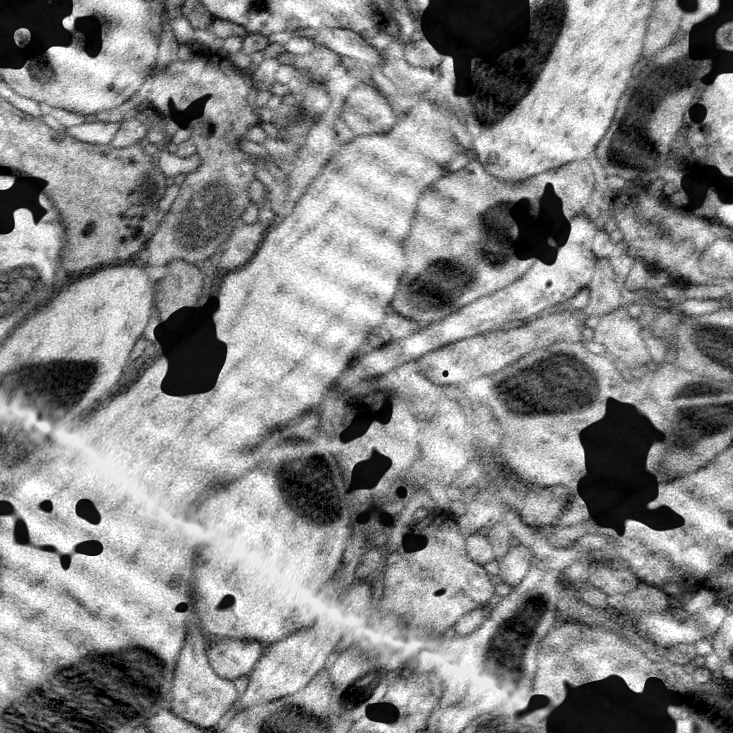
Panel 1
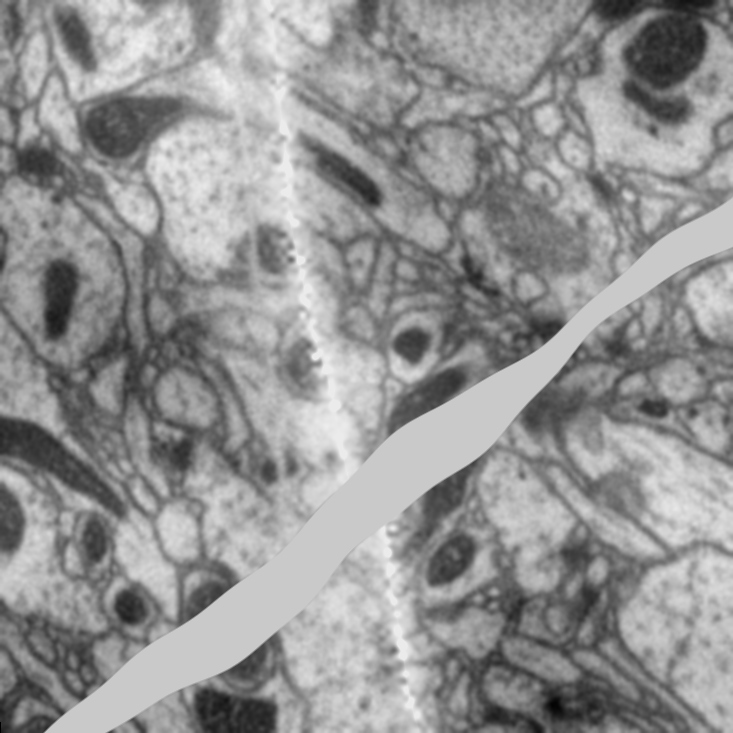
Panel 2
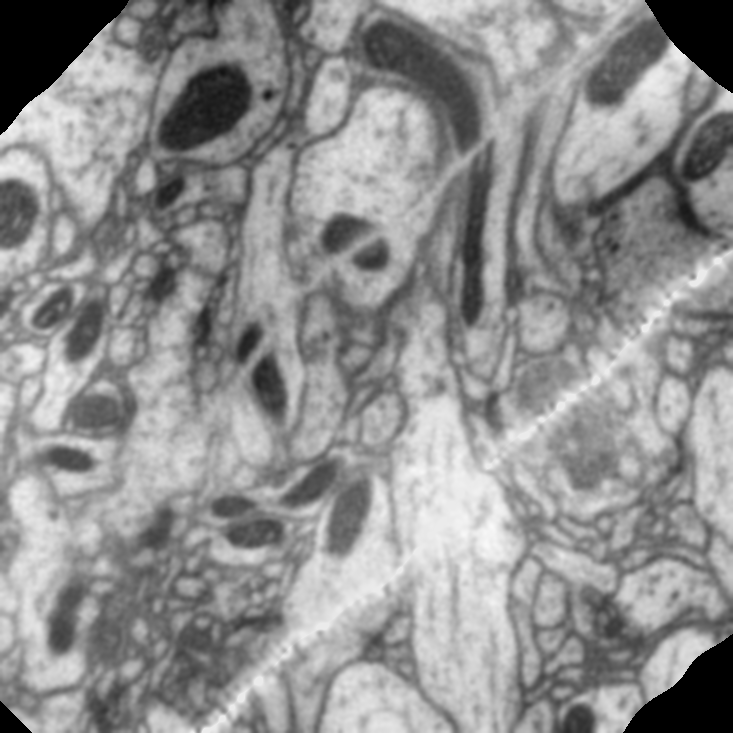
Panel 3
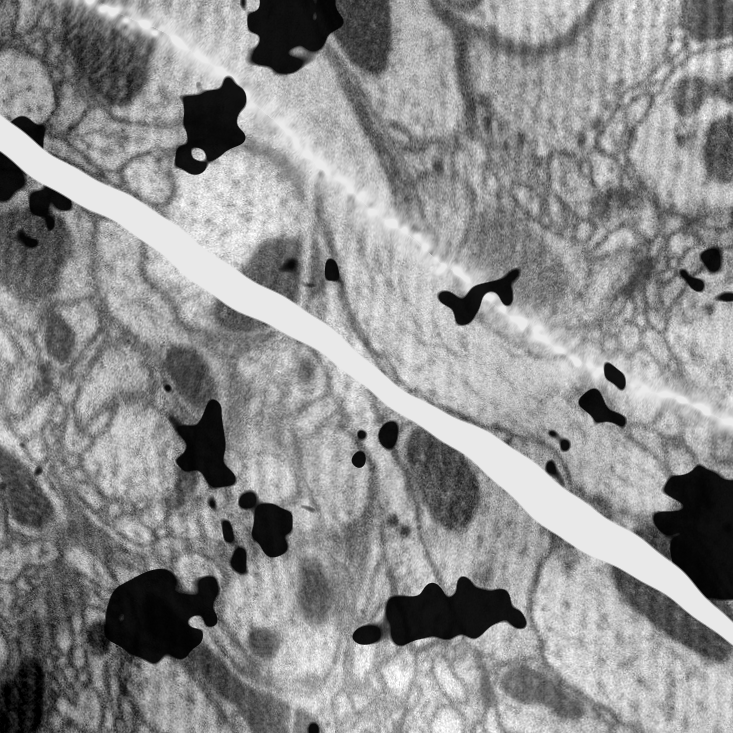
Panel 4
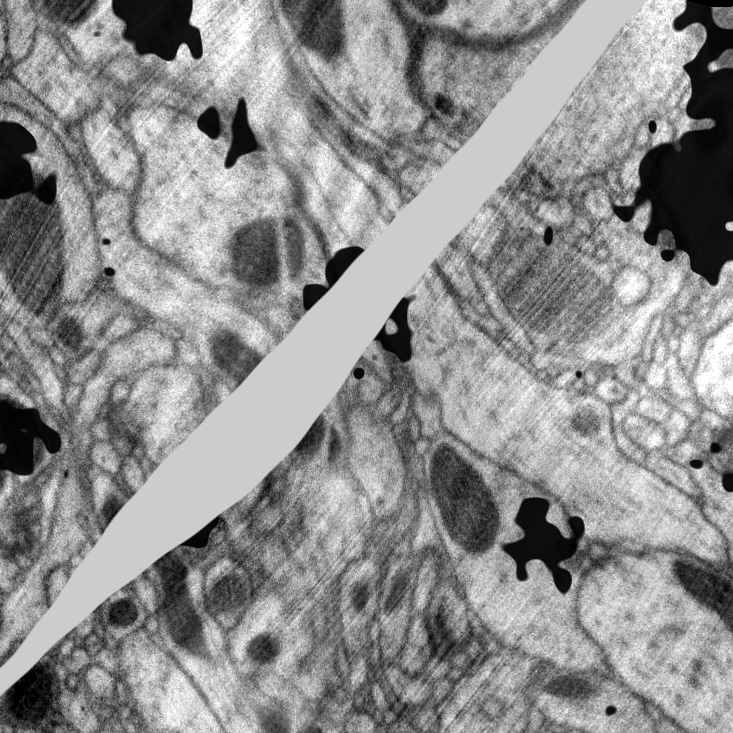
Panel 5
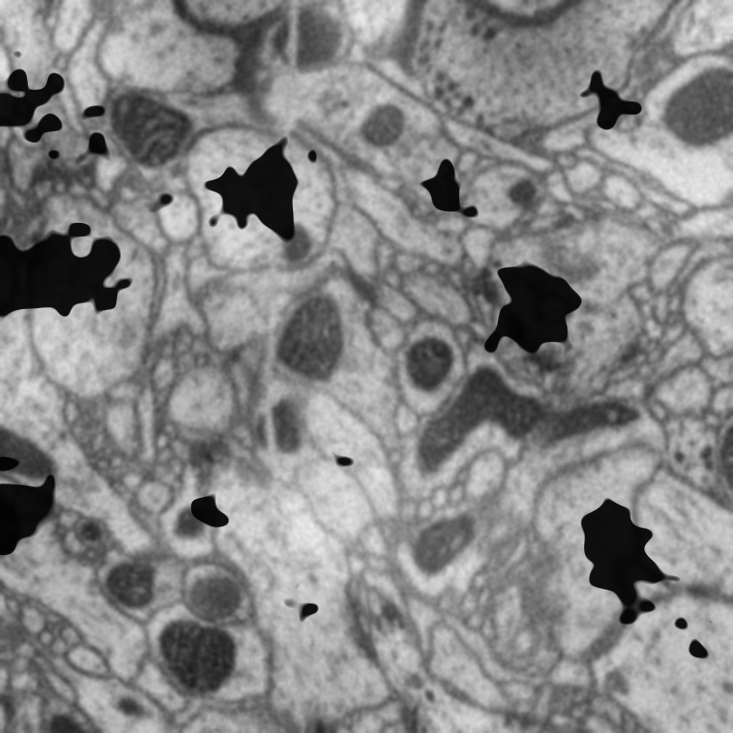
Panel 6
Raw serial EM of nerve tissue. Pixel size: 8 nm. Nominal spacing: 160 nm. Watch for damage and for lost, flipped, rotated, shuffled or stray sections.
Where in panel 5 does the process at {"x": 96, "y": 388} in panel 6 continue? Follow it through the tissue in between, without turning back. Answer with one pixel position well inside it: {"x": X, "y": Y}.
{"x": 25, "y": 228}

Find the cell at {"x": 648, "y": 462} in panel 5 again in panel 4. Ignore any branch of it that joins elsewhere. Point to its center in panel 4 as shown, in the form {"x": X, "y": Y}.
{"x": 683, "y": 465}

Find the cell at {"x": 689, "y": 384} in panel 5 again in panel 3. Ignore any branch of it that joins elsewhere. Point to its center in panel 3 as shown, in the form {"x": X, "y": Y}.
{"x": 623, "y": 536}

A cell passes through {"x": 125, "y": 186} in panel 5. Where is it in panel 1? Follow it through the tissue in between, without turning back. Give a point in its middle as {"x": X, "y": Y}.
{"x": 230, "y": 659}

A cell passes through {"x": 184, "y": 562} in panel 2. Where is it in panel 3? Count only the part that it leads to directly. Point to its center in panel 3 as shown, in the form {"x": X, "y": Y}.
{"x": 120, "y": 354}

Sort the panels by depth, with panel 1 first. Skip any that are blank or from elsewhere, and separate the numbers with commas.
1, 4, 5, 3, 2, 6

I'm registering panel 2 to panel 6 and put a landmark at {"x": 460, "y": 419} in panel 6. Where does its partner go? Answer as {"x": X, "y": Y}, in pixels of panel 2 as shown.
{"x": 450, "y": 386}

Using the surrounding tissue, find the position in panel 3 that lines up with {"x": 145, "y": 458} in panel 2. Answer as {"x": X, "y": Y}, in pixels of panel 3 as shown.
{"x": 149, "y": 285}

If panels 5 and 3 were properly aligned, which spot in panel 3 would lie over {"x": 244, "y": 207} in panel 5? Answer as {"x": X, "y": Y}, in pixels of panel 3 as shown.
{"x": 366, "y": 201}

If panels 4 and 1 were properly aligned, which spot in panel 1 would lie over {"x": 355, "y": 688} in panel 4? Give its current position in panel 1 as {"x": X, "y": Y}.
{"x": 640, "y": 336}

